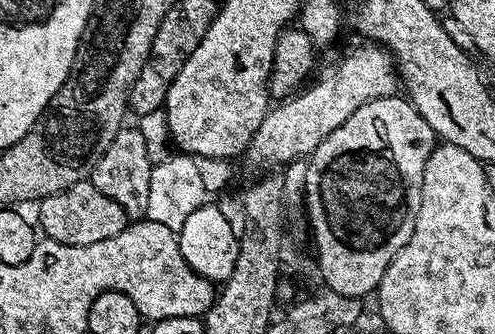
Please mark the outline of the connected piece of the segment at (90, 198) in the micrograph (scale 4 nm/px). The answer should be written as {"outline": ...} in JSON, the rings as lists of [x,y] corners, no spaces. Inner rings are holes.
{"outline":[[[90,180],[79,182],[62,192],[39,199],[39,206],[39,229],[47,241],[58,244],[70,244],[71,246],[98,244],[98,240],[118,236],[118,232],[122,232],[130,225],[130,219],[124,209],[114,204],[110,196],[102,196],[102,192],[98,192],[98,188],[94,188]]]}

